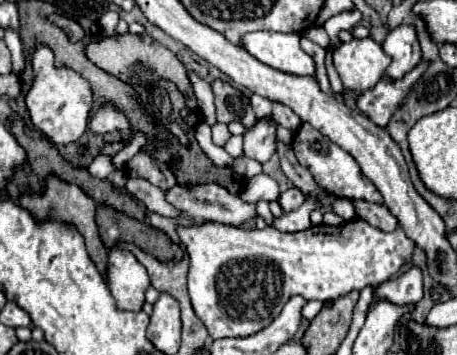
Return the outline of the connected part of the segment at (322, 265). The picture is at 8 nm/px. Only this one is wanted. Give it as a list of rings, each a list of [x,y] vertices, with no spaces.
[[[353,219],[337,227],[317,225],[299,233],[281,233],[273,227],[245,231],[223,223],[203,223],[199,227],[179,227],[179,239],[185,245],[191,267],[189,267],[189,297],[195,305],[195,315],[203,321],[211,339],[223,337],[249,337],[265,329],[283,309],[289,297],[301,295],[315,301],[333,301],[347,293],[361,291],[367,285],[381,285],[395,275],[409,259],[415,243],[405,235],[401,227],[385,233],[371,227],[363,219]]]

